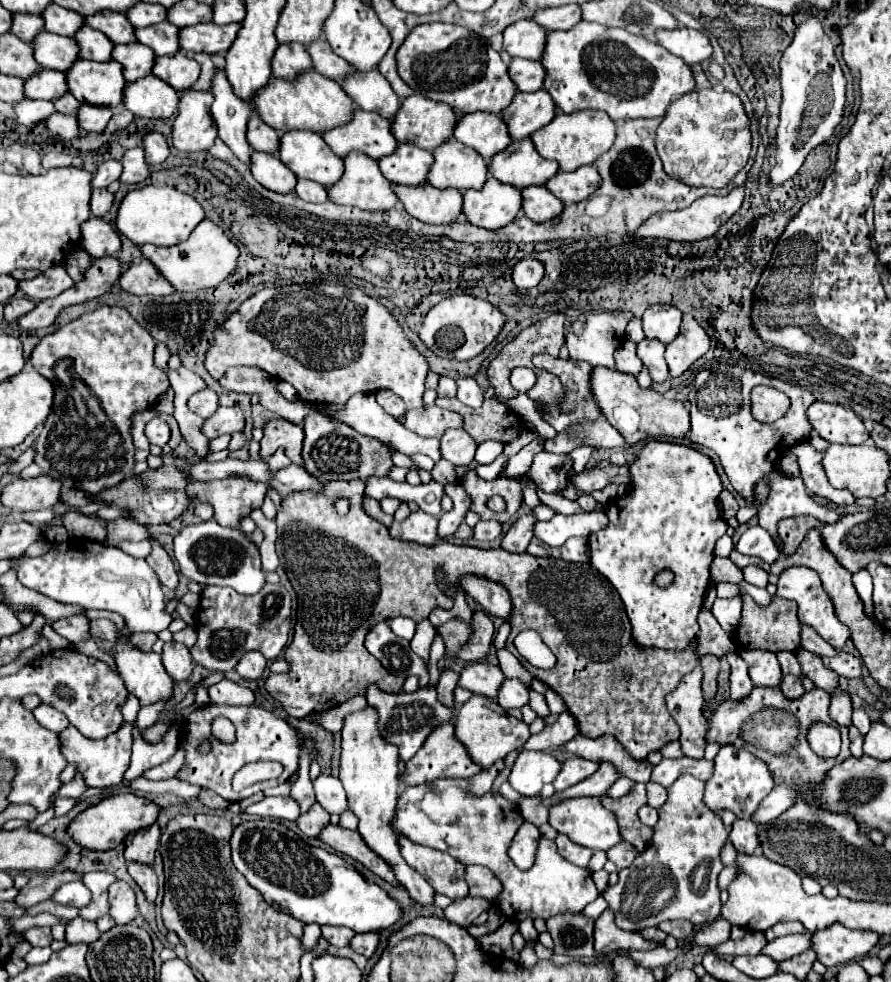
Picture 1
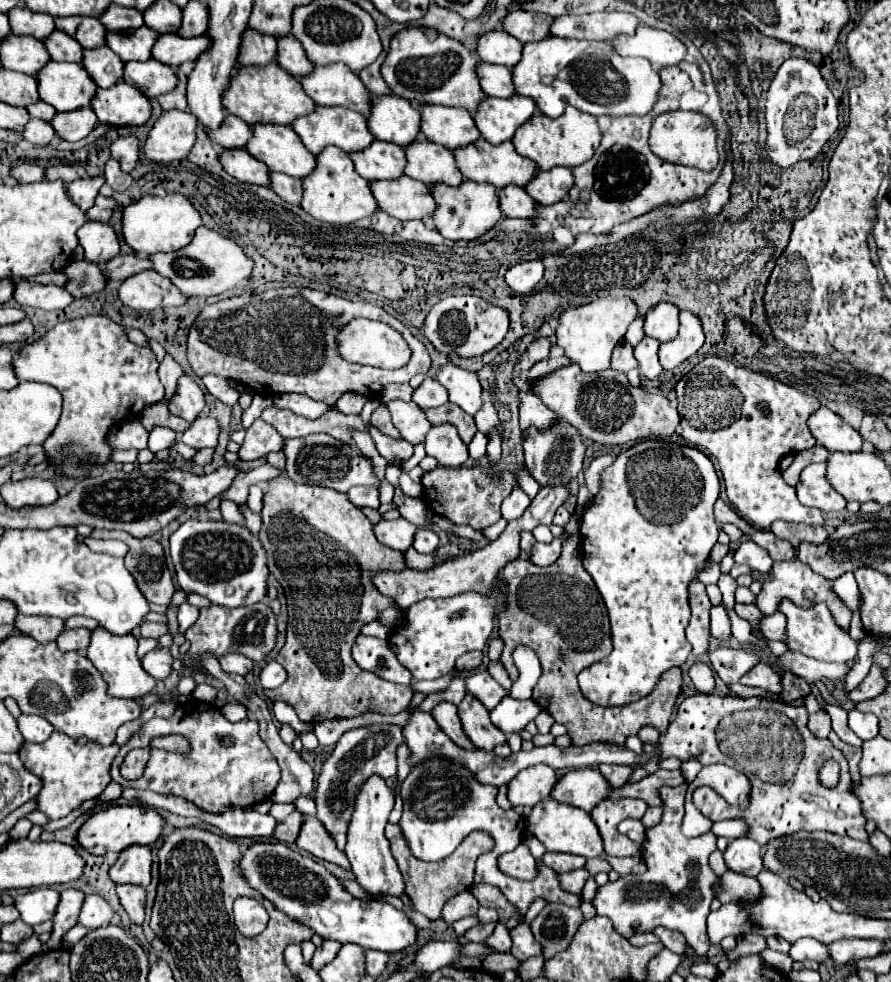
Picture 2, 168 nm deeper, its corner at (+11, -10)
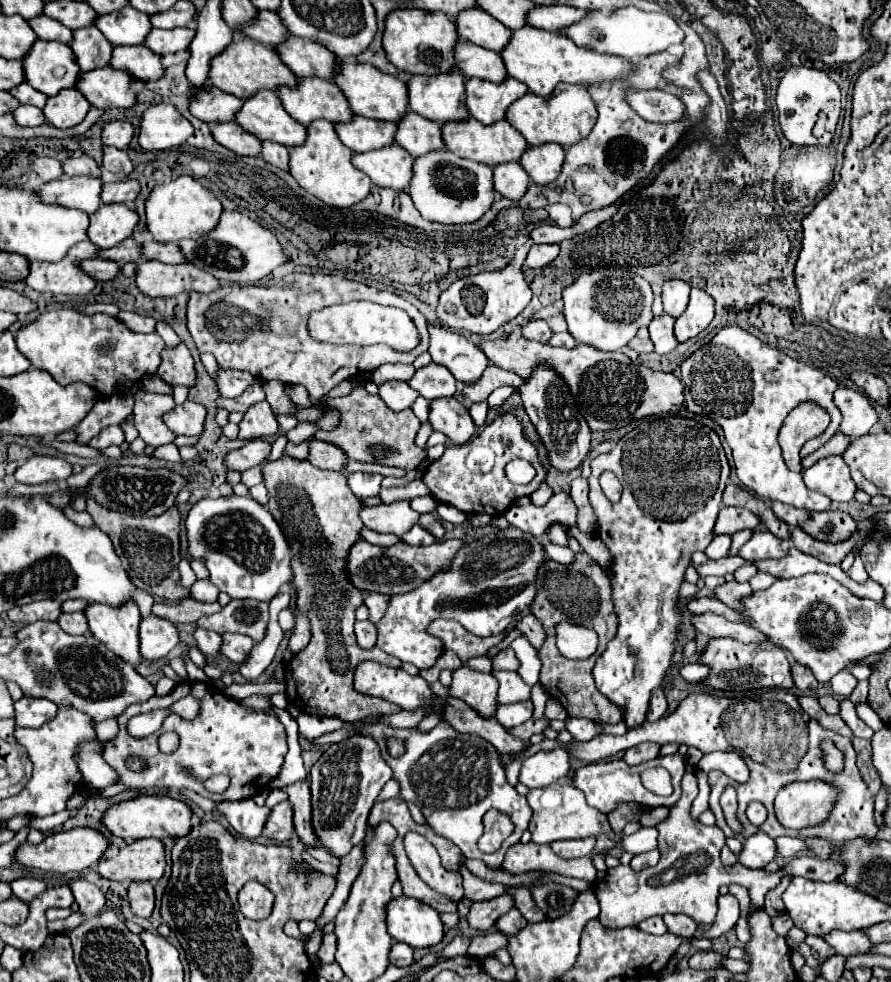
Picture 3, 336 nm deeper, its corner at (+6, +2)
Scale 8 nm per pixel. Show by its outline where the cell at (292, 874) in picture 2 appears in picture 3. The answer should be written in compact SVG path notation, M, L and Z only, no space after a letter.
M398 897L390 901L386 911L388 933L396 941L408 943L412 947L434 947L444 937L444 923L440 921L440 913L422 901Z

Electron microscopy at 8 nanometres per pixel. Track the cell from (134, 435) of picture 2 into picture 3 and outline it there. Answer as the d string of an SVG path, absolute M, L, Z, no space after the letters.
M112 425L102 429L102 433L98 433L98 437L92 437L86 445L94 447L94 449L104 449L110 445L120 445L124 441L124 431L120 425Z

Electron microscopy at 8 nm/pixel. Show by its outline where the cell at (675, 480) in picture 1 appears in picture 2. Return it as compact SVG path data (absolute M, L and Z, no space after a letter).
M643 441L637 443L633 447L629 447L627 451L621 451L619 457L615 459L615 463L603 471L601 475L601 493L591 501L591 505L585 509L583 517L581 517L581 541L583 541L583 567L585 571L593 577L607 613L609 613L609 621L611 621L611 637L613 637L613 653L605 659L599 661L591 667L587 667L581 675L579 675L579 687L583 691L583 695L597 703L597 705L625 705L631 701L637 701L645 695L649 695L653 691L653 687L657 685L657 679L663 671L671 669L671 667L679 667L685 663L685 659L691 653L691 645L685 639L685 627L689 623L691 611L689 611L689 585L691 581L697 577L699 573L699 565L703 565L705 559L709 559L709 551L711 547L717 543L717 533L719 527L713 519L713 503L719 497L719 479L717 473L713 469L713 463L709 461L707 455L703 455L699 449L693 447L683 447L677 443L665 443L665 441Z

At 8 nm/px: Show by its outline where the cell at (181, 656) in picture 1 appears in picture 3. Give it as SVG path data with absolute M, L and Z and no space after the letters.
M158 615L142 617L140 621L140 655L148 661L164 659L178 645L178 629L168 619Z

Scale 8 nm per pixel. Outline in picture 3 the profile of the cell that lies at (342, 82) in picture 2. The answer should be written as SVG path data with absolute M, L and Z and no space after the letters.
M290 35L274 51L282 59L282 63L294 71L296 77L310 75L310 77L332 79L334 75L334 63L336 63L334 55L310 39Z

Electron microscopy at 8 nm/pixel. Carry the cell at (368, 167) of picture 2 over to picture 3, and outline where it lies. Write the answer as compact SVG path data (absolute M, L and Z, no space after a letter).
M354 115L350 121L340 121L338 125L334 123L334 129L346 147L364 153L370 149L380 149L380 145L394 143L396 123Z

